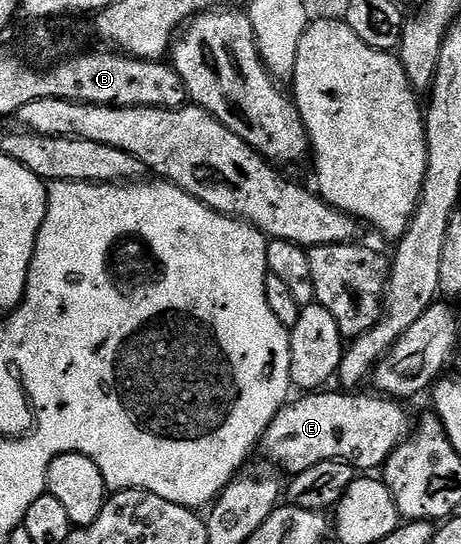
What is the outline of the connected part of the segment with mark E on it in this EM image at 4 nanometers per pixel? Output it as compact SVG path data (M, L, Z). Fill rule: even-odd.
M376 392L328 393L305 393L277 412L262 439L265 459L281 471L289 470L292 476L326 460L348 462L360 472L379 471L409 433L408 414L400 407L403 405Z

